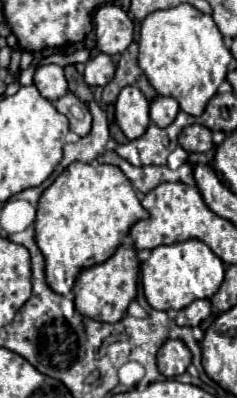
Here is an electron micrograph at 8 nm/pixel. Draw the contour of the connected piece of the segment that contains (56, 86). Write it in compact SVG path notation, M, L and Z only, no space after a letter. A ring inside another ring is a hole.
M53 63L41 65L35 71L35 87L49 101L63 97L67 93L67 81L65 81L65 75L63 75L63 67L53 65Z

